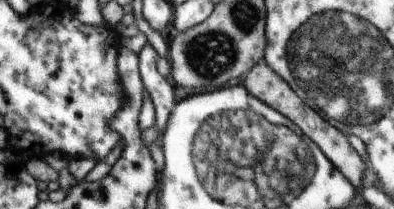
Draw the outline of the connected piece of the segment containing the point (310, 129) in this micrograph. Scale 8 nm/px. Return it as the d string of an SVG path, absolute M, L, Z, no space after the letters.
M263 59L256 62L256 64L244 74L242 86L246 88L248 94L252 94L254 98L258 98L258 100L264 102L266 106L276 109L276 112L279 112L282 116L288 118L290 122L298 125L300 132L303 132L304 136L308 136L308 138L318 146L320 152L332 162L338 172L343 173L356 188L360 186L366 164L362 161L362 158L358 156L356 151L354 151L342 130L328 123L319 113L314 112L308 105L304 104L299 96L296 96L291 86L287 84L287 81L285 81L283 77L278 76L276 72L272 72L272 68L270 68Z

